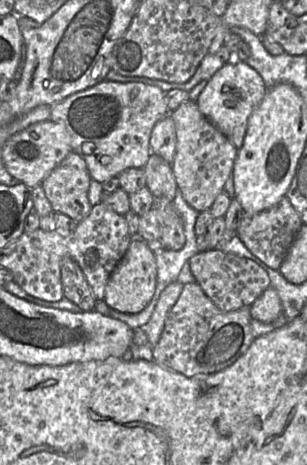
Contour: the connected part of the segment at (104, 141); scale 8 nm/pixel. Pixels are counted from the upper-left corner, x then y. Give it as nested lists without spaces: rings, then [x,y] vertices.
[[[103,80],[102,82],[77,92],[51,107],[50,121],[63,123],[71,138],[72,151],[86,162],[93,180],[99,183],[118,177],[128,168],[143,169],[151,155],[150,137],[156,123],[170,112],[166,93],[156,86],[144,83],[120,83]]]

